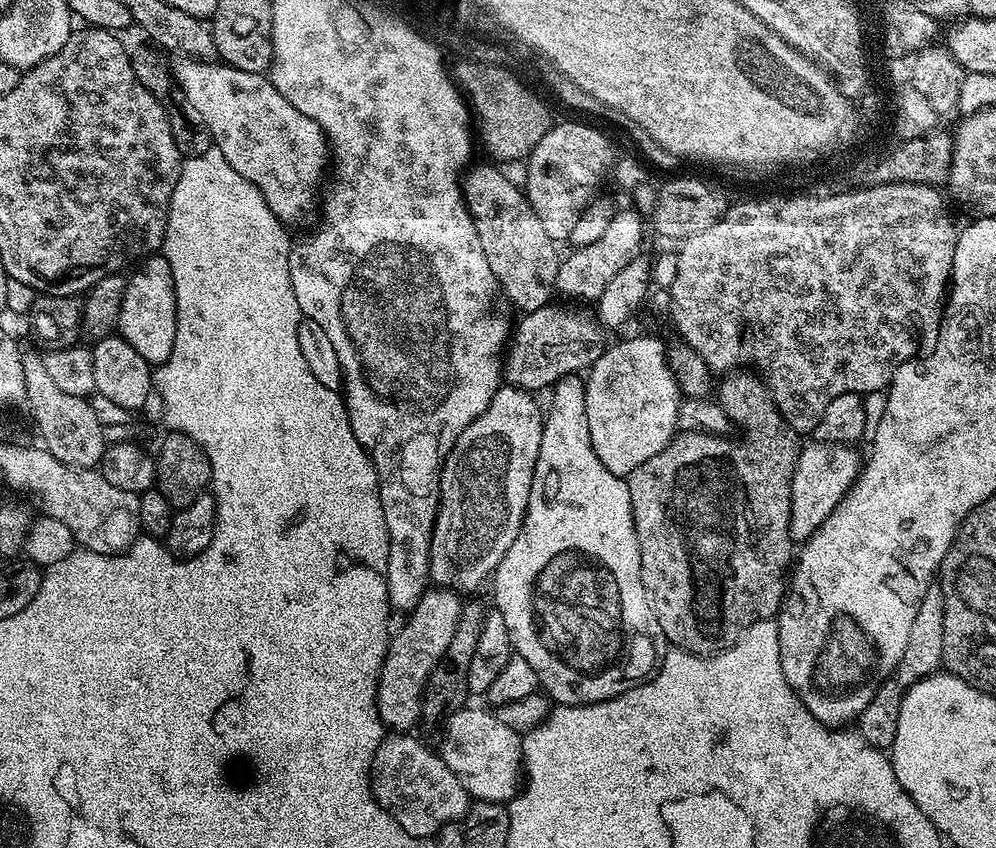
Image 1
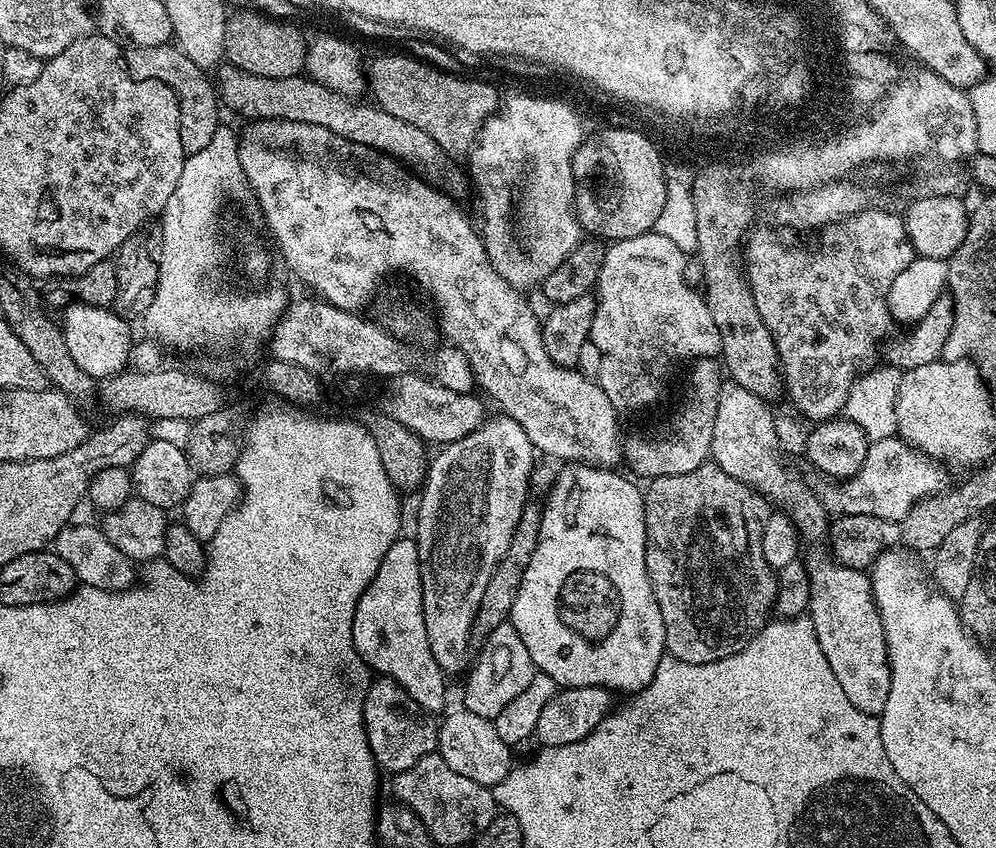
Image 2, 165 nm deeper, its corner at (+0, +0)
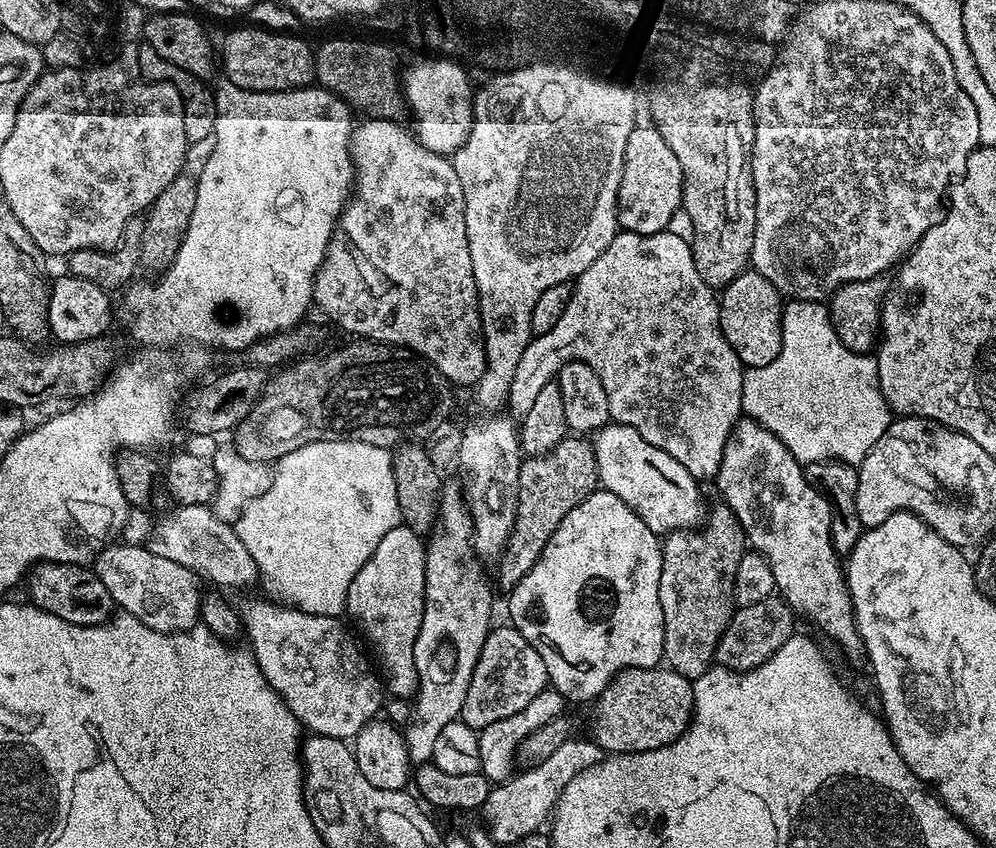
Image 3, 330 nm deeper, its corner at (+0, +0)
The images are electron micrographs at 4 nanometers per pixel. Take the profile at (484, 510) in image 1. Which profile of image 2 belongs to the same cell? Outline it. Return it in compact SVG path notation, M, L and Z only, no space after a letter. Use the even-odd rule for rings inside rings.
M496 414L493 420L492 417L485 419L483 424L466 434L466 438L443 445L437 452L440 453L431 457L428 476L419 493L420 509L416 512L414 539L418 548L422 606L430 648L445 674L463 673L469 663L468 648L472 639L472 623L478 614L478 602L482 602L486 582L490 582L494 566L502 562L502 554L506 554L510 538L514 538L518 518L522 518L522 510L530 502L528 479L532 476L534 449L530 438L526 438L526 430L522 430L518 422Z

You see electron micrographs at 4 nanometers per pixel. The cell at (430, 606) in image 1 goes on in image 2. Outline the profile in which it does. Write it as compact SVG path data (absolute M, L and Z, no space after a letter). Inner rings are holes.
M377 675L372 685L367 685L364 693L364 725L370 750L377 765L385 773L395 774L410 770L414 762L426 758L426 754L437 751L438 724L402 688L398 681L388 676Z

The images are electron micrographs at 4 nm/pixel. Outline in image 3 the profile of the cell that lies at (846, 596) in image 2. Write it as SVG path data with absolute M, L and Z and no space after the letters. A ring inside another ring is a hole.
M741 418L737 420L722 454L720 470L714 477L715 484L724 495L721 496L723 503L738 518L747 543L763 554L766 562L770 562L770 570L774 570L776 592L785 603L801 617L804 615L810 623L817 624L850 659L863 661L866 653L856 625L846 568L832 545L830 522L834 509L822 493L806 482L804 465L796 461L794 454L790 454L790 450L786 450L786 446L782 446L782 442L778 442L770 430L766 430L766 426L757 420Z

